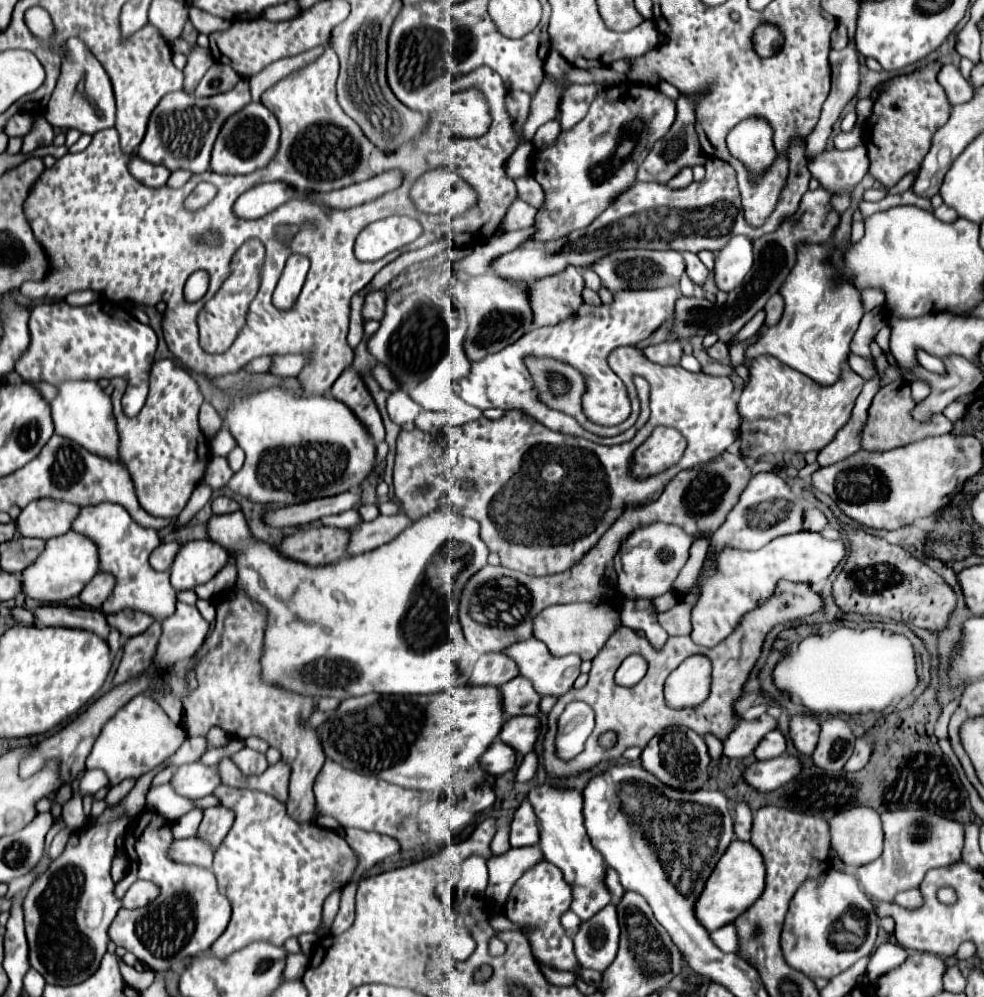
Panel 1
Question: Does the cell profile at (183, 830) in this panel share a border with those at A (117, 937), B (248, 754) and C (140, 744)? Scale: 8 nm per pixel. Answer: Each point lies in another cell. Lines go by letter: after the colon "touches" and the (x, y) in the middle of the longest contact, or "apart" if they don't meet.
A: touches (172, 831)
B: apart
C: apart

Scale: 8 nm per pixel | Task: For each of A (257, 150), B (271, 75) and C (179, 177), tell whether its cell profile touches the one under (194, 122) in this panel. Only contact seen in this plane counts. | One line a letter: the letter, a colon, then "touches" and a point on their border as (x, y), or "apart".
A: touches (221, 130)
B: touches (249, 90)
C: touches (184, 169)

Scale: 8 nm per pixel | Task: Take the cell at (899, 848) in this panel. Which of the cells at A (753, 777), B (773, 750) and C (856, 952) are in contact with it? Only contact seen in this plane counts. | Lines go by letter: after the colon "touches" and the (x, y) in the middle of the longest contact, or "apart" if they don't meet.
A: apart
B: apart
C: touches (861, 886)

